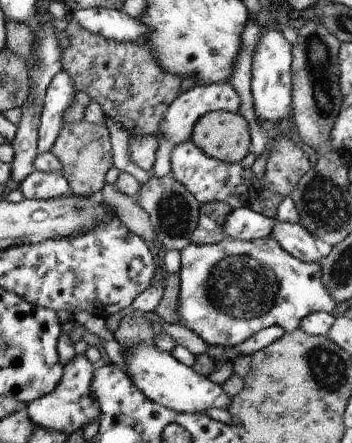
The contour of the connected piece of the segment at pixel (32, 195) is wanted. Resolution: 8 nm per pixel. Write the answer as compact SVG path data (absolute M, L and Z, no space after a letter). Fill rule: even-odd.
M35 170L17 187L24 199L51 200L72 195L70 182L62 173Z

